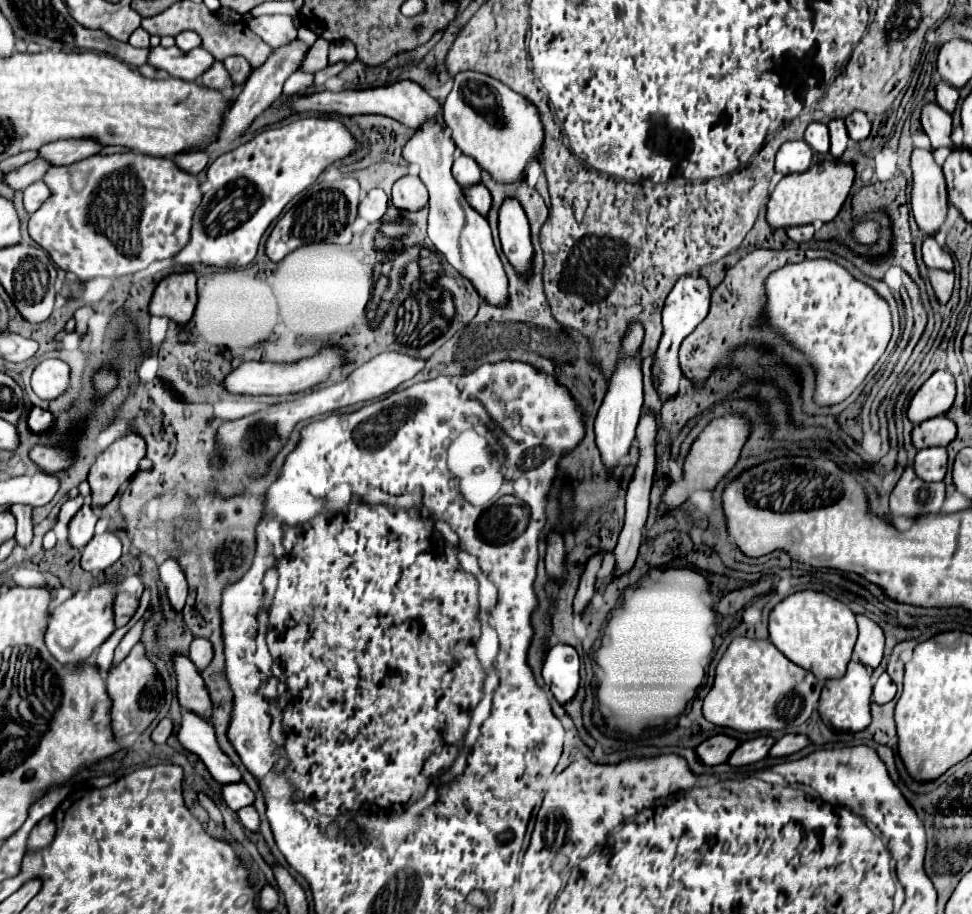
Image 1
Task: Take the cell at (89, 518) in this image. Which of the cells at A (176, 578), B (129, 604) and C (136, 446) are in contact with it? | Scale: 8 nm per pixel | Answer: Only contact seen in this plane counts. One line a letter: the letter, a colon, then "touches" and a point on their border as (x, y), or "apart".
A: apart
B: apart
C: touches (91, 505)

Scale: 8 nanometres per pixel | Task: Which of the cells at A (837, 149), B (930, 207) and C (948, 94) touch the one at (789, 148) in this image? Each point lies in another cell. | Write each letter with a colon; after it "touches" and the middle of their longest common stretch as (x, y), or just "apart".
A: apart
B: apart
C: apart

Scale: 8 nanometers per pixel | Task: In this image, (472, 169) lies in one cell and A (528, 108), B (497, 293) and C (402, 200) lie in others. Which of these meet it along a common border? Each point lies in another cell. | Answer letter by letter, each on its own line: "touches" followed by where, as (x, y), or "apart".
A: touches (474, 160)
B: touches (453, 176)
C: apart

